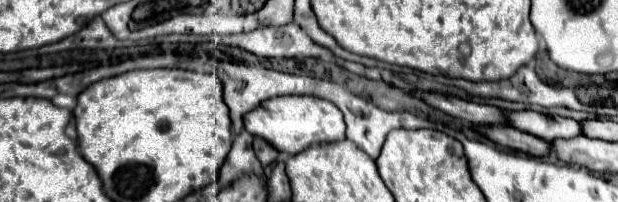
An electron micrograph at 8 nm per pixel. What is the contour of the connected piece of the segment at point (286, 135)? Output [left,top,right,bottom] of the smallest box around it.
[245,95,345,155]

